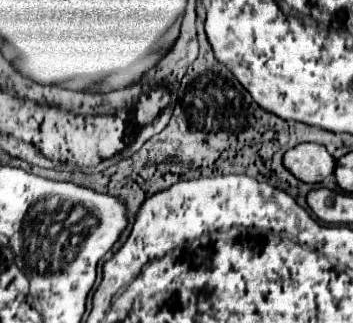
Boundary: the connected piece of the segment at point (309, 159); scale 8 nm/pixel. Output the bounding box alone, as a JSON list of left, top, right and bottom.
[284,143,336,183]

